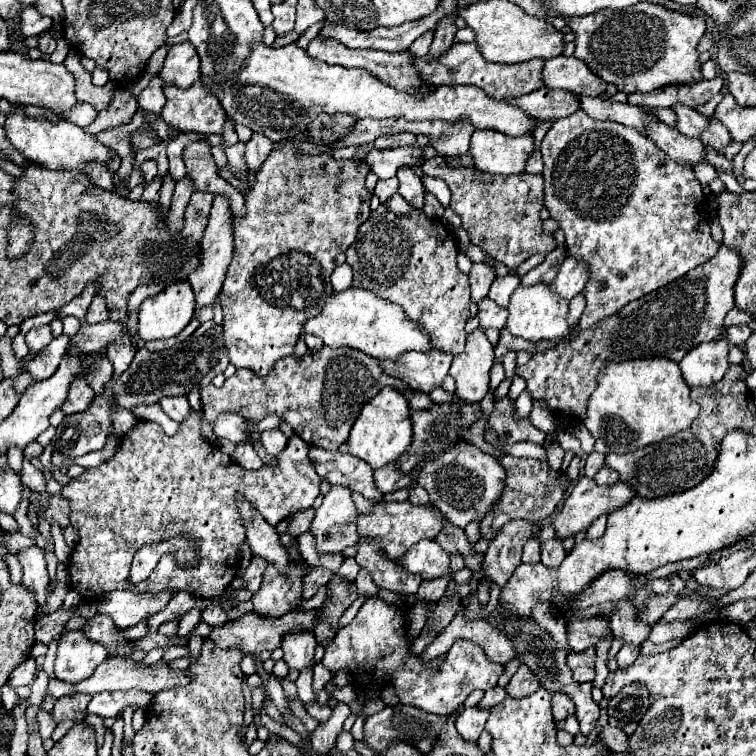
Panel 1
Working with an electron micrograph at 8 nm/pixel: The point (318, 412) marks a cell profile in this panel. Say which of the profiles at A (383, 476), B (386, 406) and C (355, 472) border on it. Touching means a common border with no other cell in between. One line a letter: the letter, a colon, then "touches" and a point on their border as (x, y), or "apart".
A: apart
B: touches (366, 403)
C: touches (324, 448)

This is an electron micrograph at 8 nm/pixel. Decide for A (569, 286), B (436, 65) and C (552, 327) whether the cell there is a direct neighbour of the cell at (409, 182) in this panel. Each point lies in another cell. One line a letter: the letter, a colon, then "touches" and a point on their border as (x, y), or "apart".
A: apart
B: apart
C: apart

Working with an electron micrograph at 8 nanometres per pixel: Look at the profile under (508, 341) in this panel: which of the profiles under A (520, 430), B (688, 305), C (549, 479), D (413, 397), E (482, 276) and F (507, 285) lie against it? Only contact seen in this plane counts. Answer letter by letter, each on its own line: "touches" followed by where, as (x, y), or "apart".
A: apart
B: touches (546, 349)
C: apart
D: apart
E: apart
F: apart

